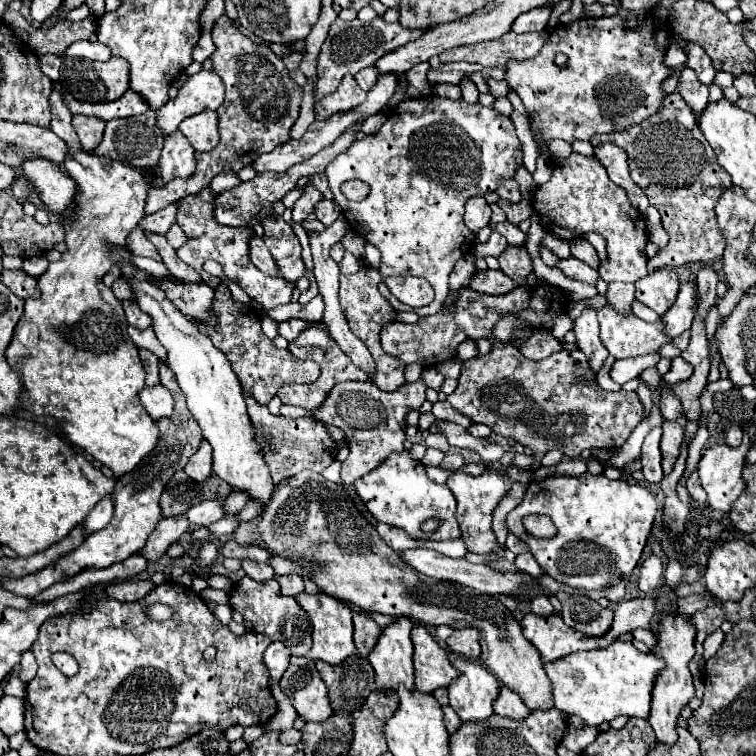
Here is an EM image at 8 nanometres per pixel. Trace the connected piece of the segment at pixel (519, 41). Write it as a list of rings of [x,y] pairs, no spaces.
[[[531,32],[531,34],[503,34],[501,38],[469,44],[461,48],[453,48],[443,52],[439,58],[443,64],[447,62],[475,62],[487,68],[505,68],[509,60],[527,60],[533,58],[541,46],[545,44],[549,32]]]

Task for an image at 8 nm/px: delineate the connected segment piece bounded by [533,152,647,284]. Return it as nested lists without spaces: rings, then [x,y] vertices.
[[[571,154],[565,160],[559,160],[553,168],[553,176],[547,184],[539,186],[533,194],[533,206],[539,212],[543,226],[551,228],[547,232],[573,240],[587,232],[599,232],[607,240],[607,260],[597,269],[599,276],[607,284],[613,280],[635,282],[647,274],[647,226],[639,210],[633,210],[625,198],[625,190],[613,184],[595,156]]]

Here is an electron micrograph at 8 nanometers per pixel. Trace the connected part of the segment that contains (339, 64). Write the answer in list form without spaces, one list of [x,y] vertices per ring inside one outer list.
[[[377,18],[371,24],[365,24],[361,20],[353,20],[353,22],[345,22],[345,20],[335,20],[329,28],[329,34],[321,46],[321,54],[319,54],[319,66],[317,66],[317,82],[315,82],[315,96],[321,98],[325,94],[331,94],[333,88],[339,86],[341,78],[345,74],[357,74],[361,68],[373,66],[383,54],[387,54],[389,50],[395,50],[397,46],[417,40],[425,34],[425,30],[409,30],[403,28],[401,24],[387,24],[383,18]]]

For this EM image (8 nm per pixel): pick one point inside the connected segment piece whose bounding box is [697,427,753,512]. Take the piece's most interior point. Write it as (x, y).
(720, 468)

